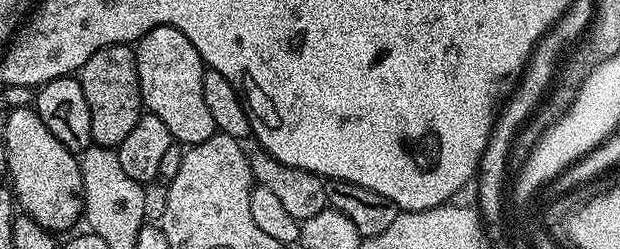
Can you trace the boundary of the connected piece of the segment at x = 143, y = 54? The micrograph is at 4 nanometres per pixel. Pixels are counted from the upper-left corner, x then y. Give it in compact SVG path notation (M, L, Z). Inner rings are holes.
M171 26L152 28L138 39L134 46L134 59L143 107L160 116L175 143L189 148L204 144L204 140L216 133L212 111L204 100L204 63L184 32Z

